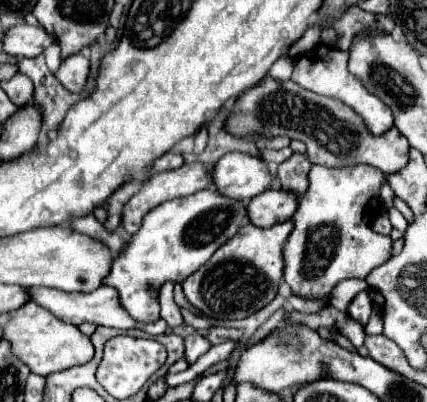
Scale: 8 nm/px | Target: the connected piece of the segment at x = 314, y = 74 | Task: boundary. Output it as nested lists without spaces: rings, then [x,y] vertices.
[[[316,46],[314,50],[306,52],[300,60],[298,60],[298,66],[294,68],[292,72],[292,80],[300,86],[304,86],[306,90],[312,90],[316,94],[322,94],[322,96],[328,96],[328,98],[334,98],[334,100],[340,100],[342,104],[346,104],[348,108],[352,108],[362,120],[364,120],[364,126],[368,128],[368,132],[372,132],[374,136],[382,136],[384,132],[388,132],[392,126],[394,126],[394,116],[392,116],[392,110],[378,98],[378,96],[372,96],[362,84],[360,80],[356,80],[356,76],[352,76],[346,68],[346,62],[348,62],[348,52],[340,52],[336,48],[330,48],[330,46]]]

